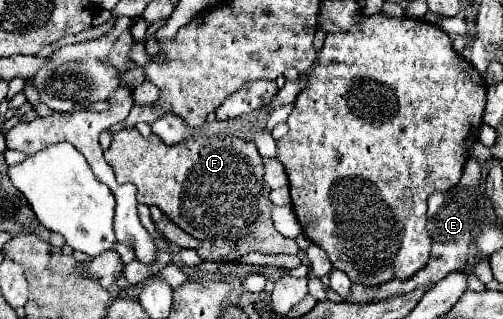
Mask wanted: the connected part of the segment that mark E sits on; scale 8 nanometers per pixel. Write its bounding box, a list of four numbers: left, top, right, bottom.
[348,160,484,302]

